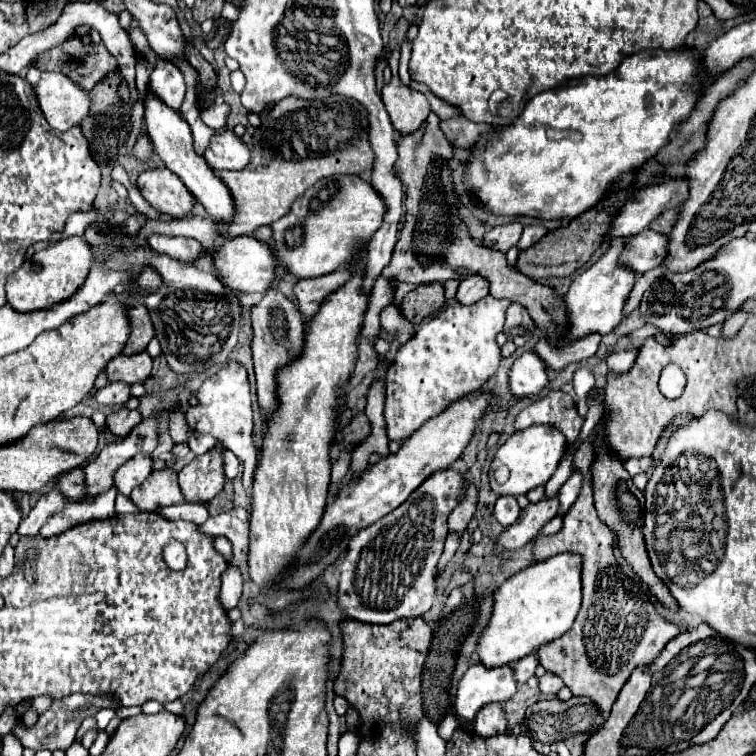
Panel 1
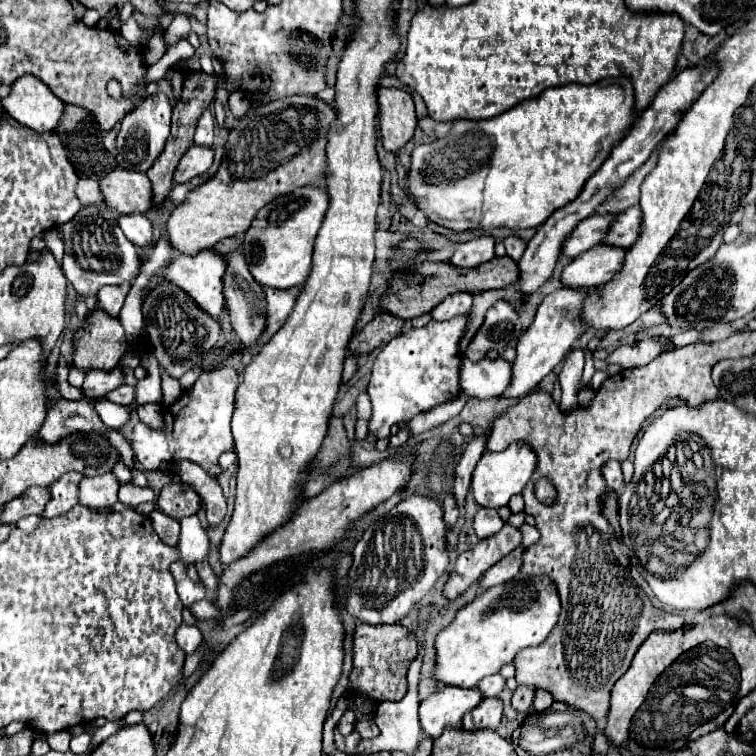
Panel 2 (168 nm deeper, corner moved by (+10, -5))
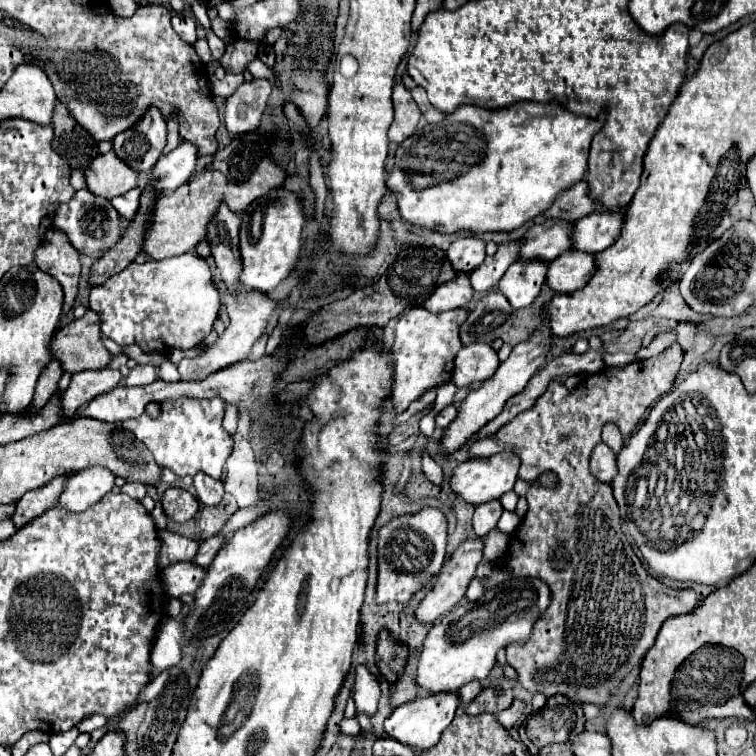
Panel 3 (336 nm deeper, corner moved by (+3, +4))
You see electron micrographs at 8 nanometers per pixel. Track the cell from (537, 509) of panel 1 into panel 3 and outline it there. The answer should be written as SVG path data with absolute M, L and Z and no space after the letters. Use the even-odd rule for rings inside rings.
M477 537L477 539L467 539L465 543L461 543L455 549L455 553L449 557L449 561L443 565L441 573L437 575L433 589L427 593L427 597L421 601L421 605L415 611L415 617L421 623L435 623L435 621L439 621L443 615L447 615L451 611L453 605L457 605L463 599L463 595L465 595L471 579L475 577L477 563L479 563L479 559L483 559L483 547L485 547L483 539Z

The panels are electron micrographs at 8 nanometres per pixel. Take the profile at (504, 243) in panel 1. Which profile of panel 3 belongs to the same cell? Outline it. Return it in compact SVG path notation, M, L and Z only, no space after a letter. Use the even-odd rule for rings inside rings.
M475 235L459 237L447 249L447 259L451 261L453 269L469 273L475 267L479 267L479 263L483 263L483 259L487 257L485 245L487 243L483 239L479 239L479 237L475 237Z

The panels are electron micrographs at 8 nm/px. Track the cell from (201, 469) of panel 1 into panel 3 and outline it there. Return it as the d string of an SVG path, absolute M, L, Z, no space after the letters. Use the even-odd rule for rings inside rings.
M169 487L163 493L161 505L165 515L169 515L173 521L179 521L179 523L189 521L199 511L199 501L189 491L179 487Z

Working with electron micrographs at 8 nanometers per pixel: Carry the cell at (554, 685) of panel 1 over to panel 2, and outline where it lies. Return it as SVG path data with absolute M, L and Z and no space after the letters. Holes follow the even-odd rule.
M516 688L514 690L514 696L512 696L512 708L516 712L526 712L532 706L534 692L536 690L532 690L532 688Z

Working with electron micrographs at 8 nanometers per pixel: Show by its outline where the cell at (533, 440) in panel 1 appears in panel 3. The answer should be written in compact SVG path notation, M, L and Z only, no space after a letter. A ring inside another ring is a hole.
M501 451L485 459L469 459L461 463L451 477L451 489L467 503L479 505L491 499L501 499L513 491L519 473L519 457L511 451Z

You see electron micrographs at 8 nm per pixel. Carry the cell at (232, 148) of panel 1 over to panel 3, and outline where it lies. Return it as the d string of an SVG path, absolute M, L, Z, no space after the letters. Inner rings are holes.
M181 141L177 149L163 155L153 167L151 181L155 183L155 189L175 191L183 183L187 183L187 179L197 171L197 159L199 159L197 147L193 143Z

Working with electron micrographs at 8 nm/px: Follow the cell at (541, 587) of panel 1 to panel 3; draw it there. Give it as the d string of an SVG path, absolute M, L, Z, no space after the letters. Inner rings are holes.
M507 579L507 583L501 583L497 589L491 587L491 591L485 591L477 601L457 605L443 619L439 619L439 623L435 623L433 629L427 633L415 677L417 685L427 689L429 693L441 693L441 691L457 691L459 687L463 687L473 679L483 681L495 667L497 653L501 649L505 649L509 643L527 643L527 637L531 637L539 613L545 611L549 603L551 603L551 589L547 587L547 583L543 583L543 579Z

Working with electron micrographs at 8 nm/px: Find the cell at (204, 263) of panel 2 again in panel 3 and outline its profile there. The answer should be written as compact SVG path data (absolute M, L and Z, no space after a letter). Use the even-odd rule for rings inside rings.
M187 253L143 265L131 263L101 287L91 289L89 307L99 311L103 335L115 343L137 343L143 351L165 353L173 347L189 349L201 343L213 329L221 301L209 261L197 253Z

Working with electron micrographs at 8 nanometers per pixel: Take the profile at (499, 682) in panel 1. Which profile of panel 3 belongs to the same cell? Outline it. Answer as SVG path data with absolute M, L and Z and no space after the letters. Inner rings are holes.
M449 691L449 693L439 693L439 695L425 695L417 697L409 703L399 705L387 719L385 719L385 733L401 743L407 743L415 749L431 749L435 743L439 743L441 733L447 729L451 723L455 709L459 707L459 695Z

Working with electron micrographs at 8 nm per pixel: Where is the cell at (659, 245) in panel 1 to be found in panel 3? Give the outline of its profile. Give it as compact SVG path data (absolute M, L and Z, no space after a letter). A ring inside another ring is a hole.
M573 249L549 263L547 283L557 293L571 293L585 287L591 275L595 275L595 255Z

